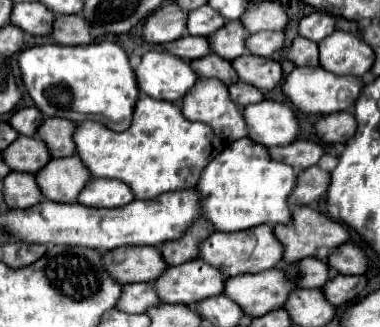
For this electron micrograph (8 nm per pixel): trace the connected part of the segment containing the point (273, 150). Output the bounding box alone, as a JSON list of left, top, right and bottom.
[267,140,323,172]

